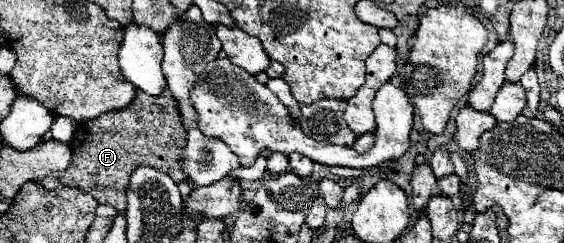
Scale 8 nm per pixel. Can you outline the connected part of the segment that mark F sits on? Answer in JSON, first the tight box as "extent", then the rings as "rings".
{"extent":[40,90,188,212],"rings":[[[170,90],[162,96],[148,96],[136,92],[136,98],[122,110],[104,112],[94,120],[82,122],[82,128],[74,134],[74,158],[68,170],[56,172],[40,180],[48,190],[62,186],[74,186],[88,192],[98,204],[108,204],[118,212],[126,210],[126,188],[128,178],[138,166],[152,166],[168,174],[174,182],[184,182],[188,176],[182,172],[180,158],[186,144],[186,128],[178,110],[176,98]]]}

